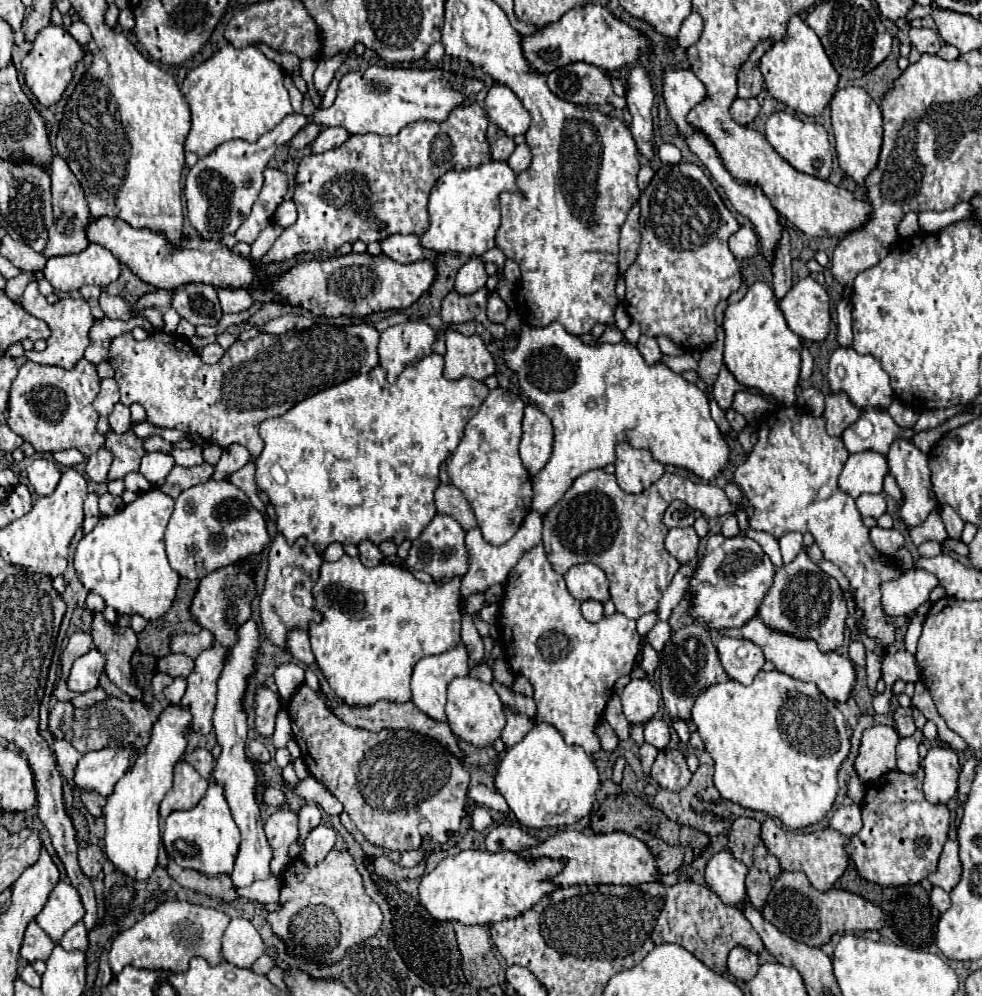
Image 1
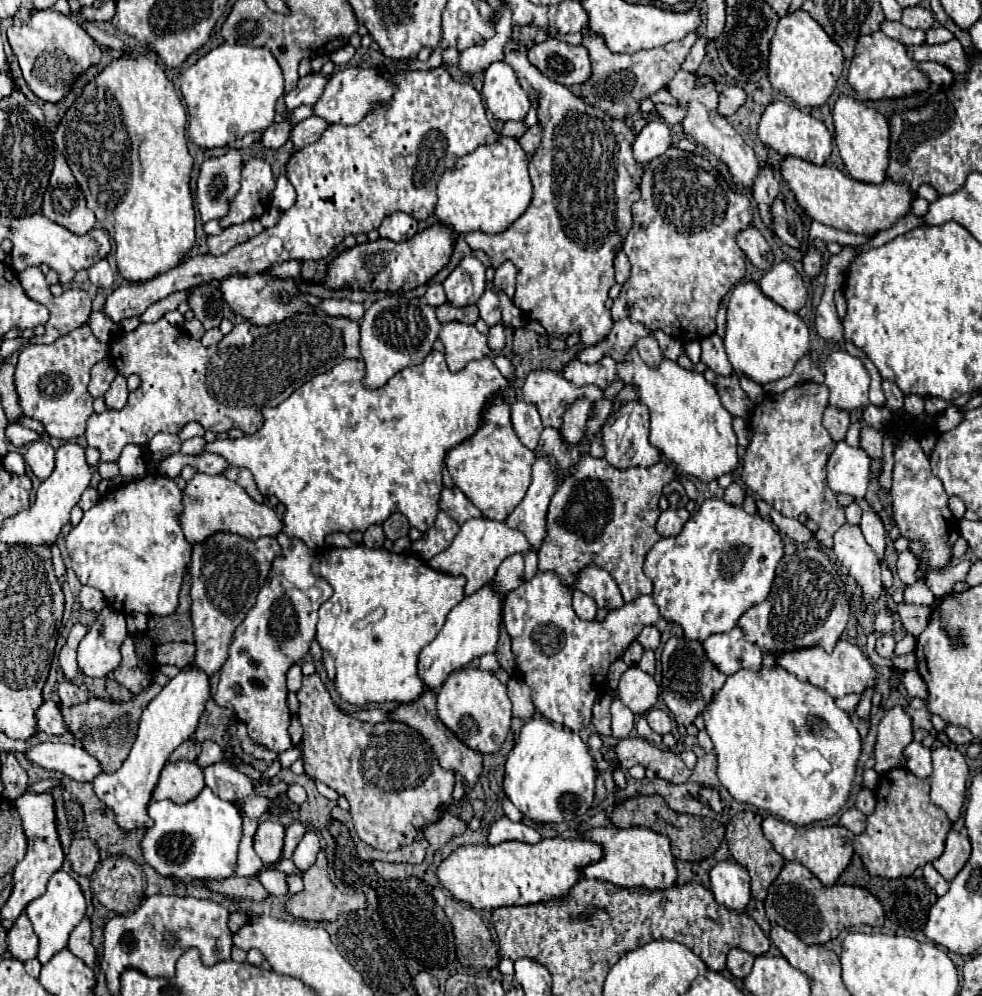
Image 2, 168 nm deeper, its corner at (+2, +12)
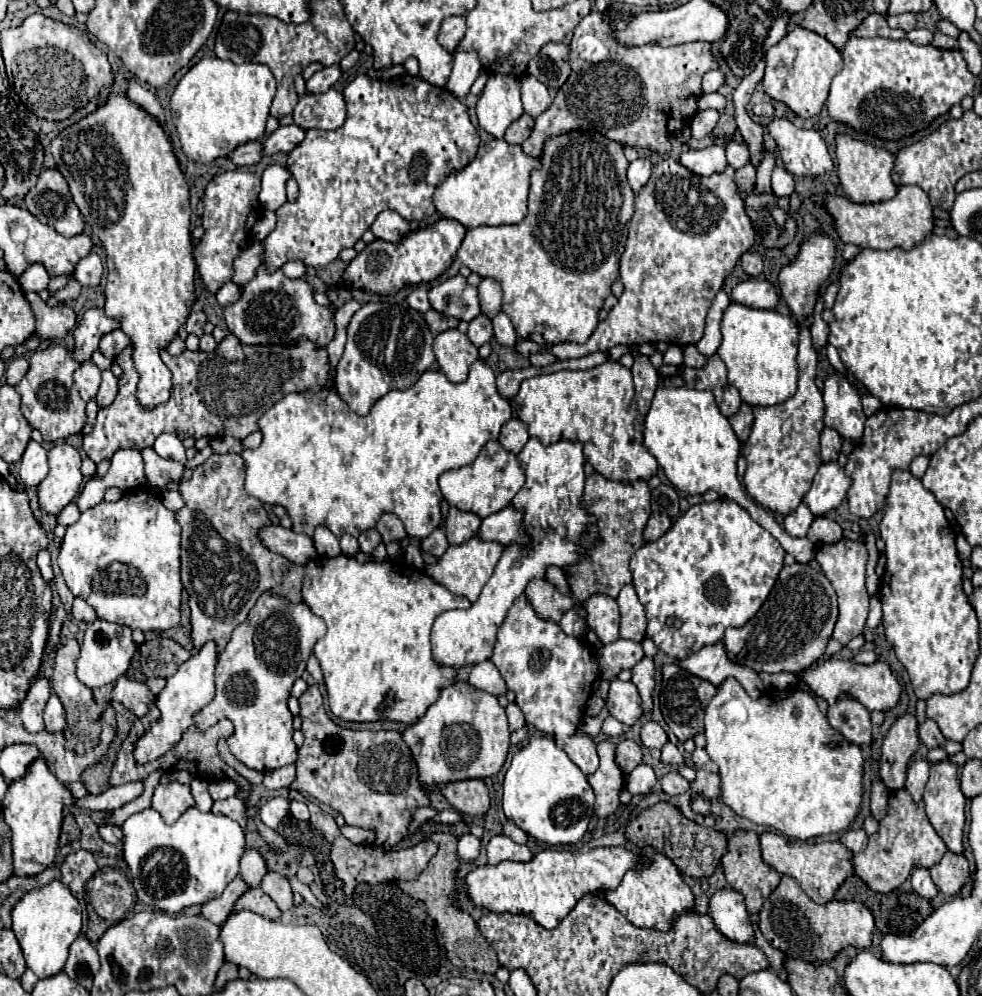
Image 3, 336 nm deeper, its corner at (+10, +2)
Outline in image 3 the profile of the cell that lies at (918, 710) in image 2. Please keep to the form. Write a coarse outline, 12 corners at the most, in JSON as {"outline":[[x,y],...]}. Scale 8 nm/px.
{"outline":[[937,722],[919,726],[919,736],[927,748],[943,748],[947,742]]}

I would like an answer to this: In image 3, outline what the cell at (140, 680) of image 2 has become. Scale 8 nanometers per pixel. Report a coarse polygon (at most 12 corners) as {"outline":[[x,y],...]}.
{"outline":[[121,676],[113,700],[137,718],[147,714],[155,694],[147,684]]}

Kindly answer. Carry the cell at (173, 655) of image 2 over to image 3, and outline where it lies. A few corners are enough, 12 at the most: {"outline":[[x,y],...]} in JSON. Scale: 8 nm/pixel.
{"outline":[[167,638],[141,644],[147,678],[169,678],[191,656]]}

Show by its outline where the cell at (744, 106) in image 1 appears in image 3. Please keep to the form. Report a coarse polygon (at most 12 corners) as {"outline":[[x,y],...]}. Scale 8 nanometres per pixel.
{"outline":[[703,110],[691,120],[691,136],[707,136],[719,120],[717,110]]}

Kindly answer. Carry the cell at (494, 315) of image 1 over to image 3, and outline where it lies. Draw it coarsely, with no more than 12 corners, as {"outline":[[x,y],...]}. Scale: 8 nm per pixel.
{"outline":[[487,316],[469,322],[467,336],[479,348],[493,336]]}

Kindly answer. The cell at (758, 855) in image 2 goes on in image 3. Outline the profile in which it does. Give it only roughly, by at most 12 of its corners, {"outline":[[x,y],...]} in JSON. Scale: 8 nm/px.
{"outline":[[741,830],[723,856],[729,886],[749,914],[777,888],[781,874],[763,862],[759,836]]}

